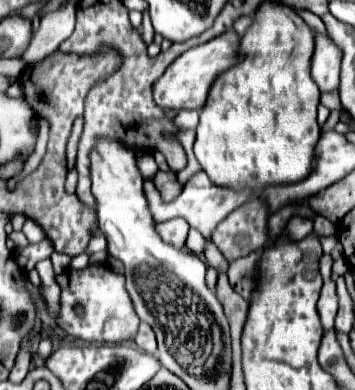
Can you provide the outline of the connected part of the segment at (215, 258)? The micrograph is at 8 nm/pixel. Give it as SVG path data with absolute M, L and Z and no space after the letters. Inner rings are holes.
M206 243L204 257L206 257L206 263L212 265L212 267L216 267L218 271L226 271L228 269L228 261L224 259L224 255L220 253L220 249L214 243Z

